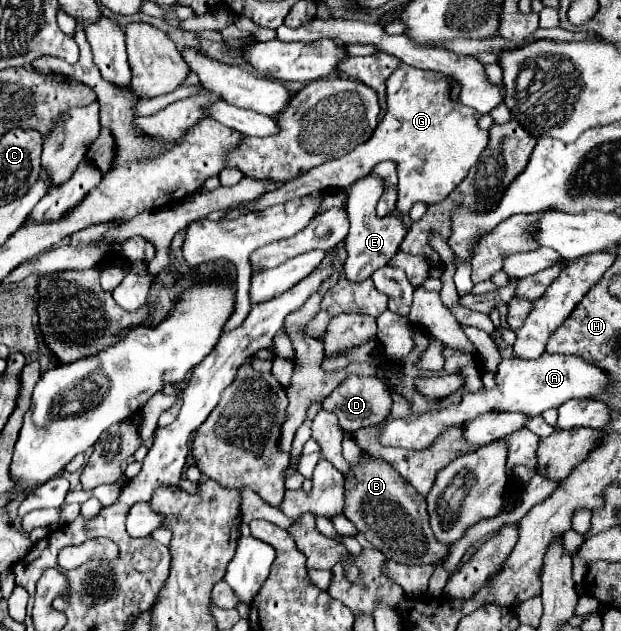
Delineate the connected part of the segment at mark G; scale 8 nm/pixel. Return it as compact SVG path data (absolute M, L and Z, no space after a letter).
M402 65L388 77L386 93L388 93L388 113L378 123L378 127L374 129L372 137L366 143L354 147L350 153L338 159L326 161L310 169L306 175L294 181L286 181L284 187L264 195L260 201L242 205L240 211L232 209L224 219L230 221L250 211L260 211L268 205L284 203L318 189L328 189L328 187L342 189L348 183L360 179L360 175L368 175L374 169L374 165L382 161L394 161L397 165L396 209L400 213L410 213L412 205L418 201L428 205L444 201L464 179L468 169L478 161L480 153L486 149L488 131L478 127L476 111L460 103L458 99L460 89L456 87L456 83L452 83L452 79L444 79L444 75L432 75L432 71L420 71L416 67Z

